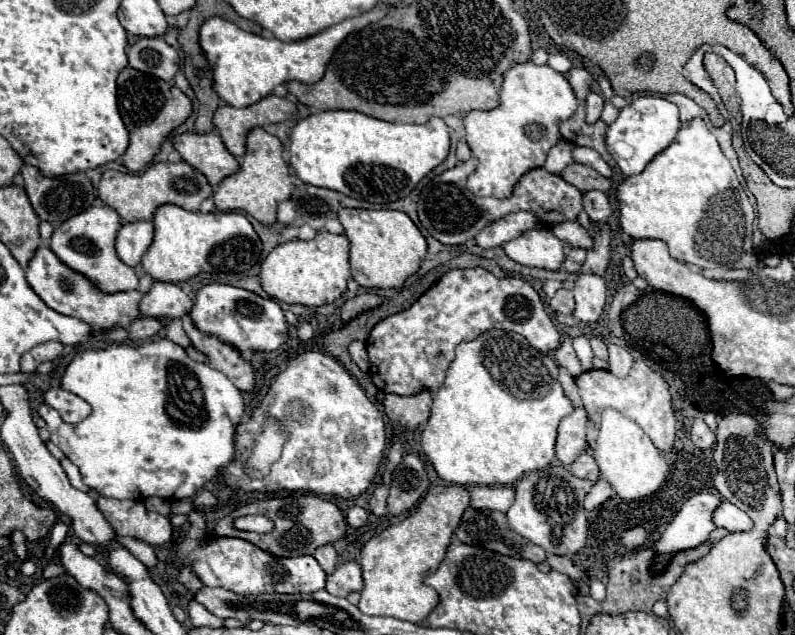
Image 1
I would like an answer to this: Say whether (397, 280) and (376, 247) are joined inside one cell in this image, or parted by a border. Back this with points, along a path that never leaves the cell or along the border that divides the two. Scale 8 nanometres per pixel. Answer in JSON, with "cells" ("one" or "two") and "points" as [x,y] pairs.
{"cells":"one","points":[[387,261]]}

